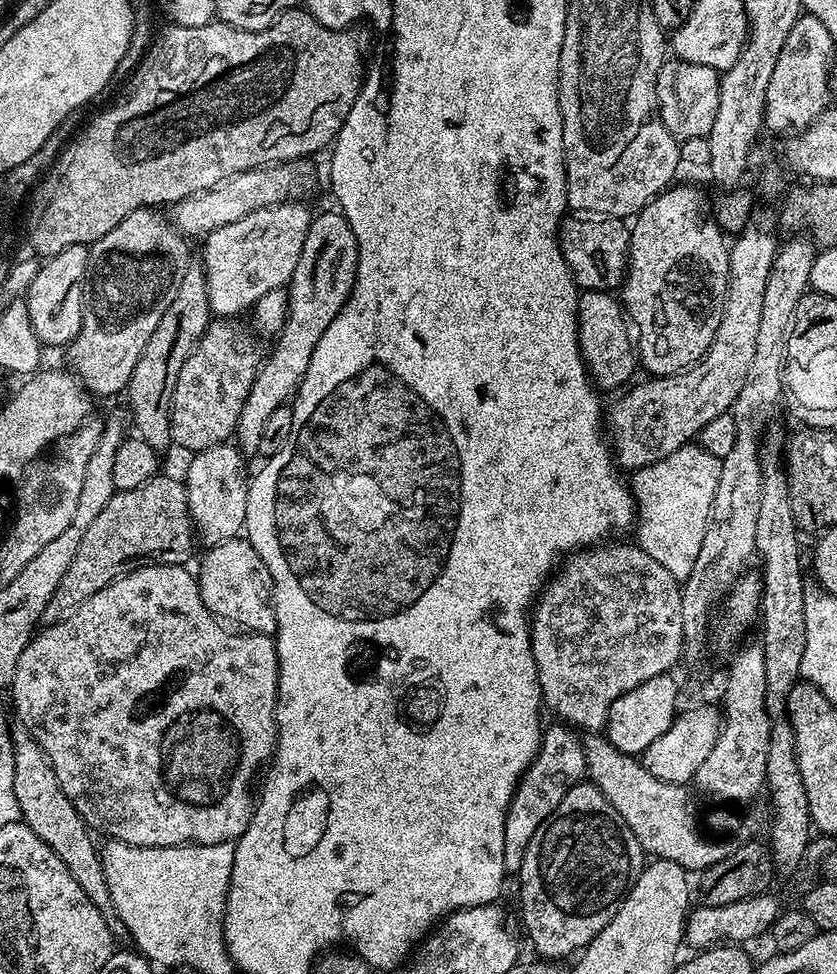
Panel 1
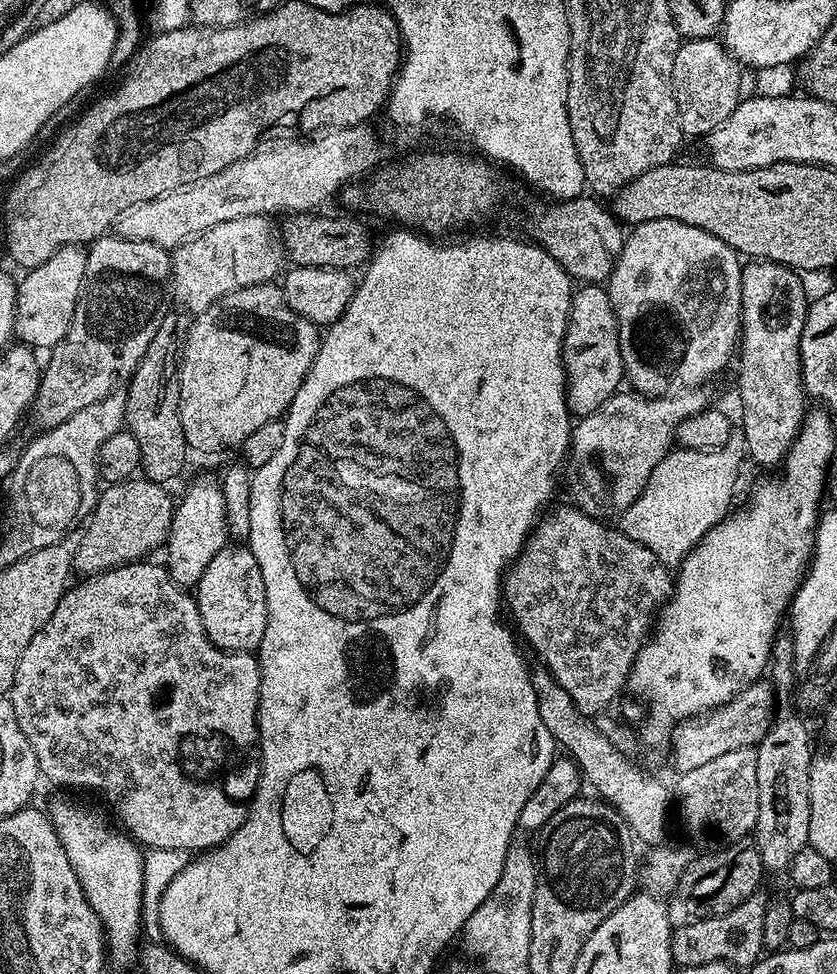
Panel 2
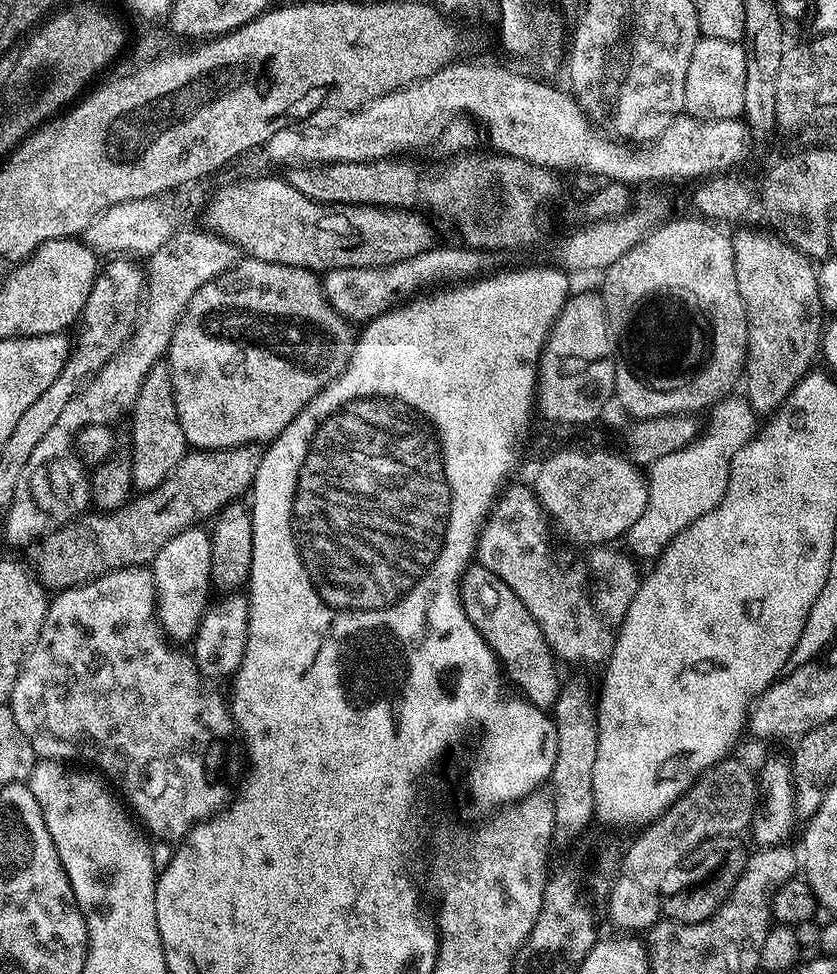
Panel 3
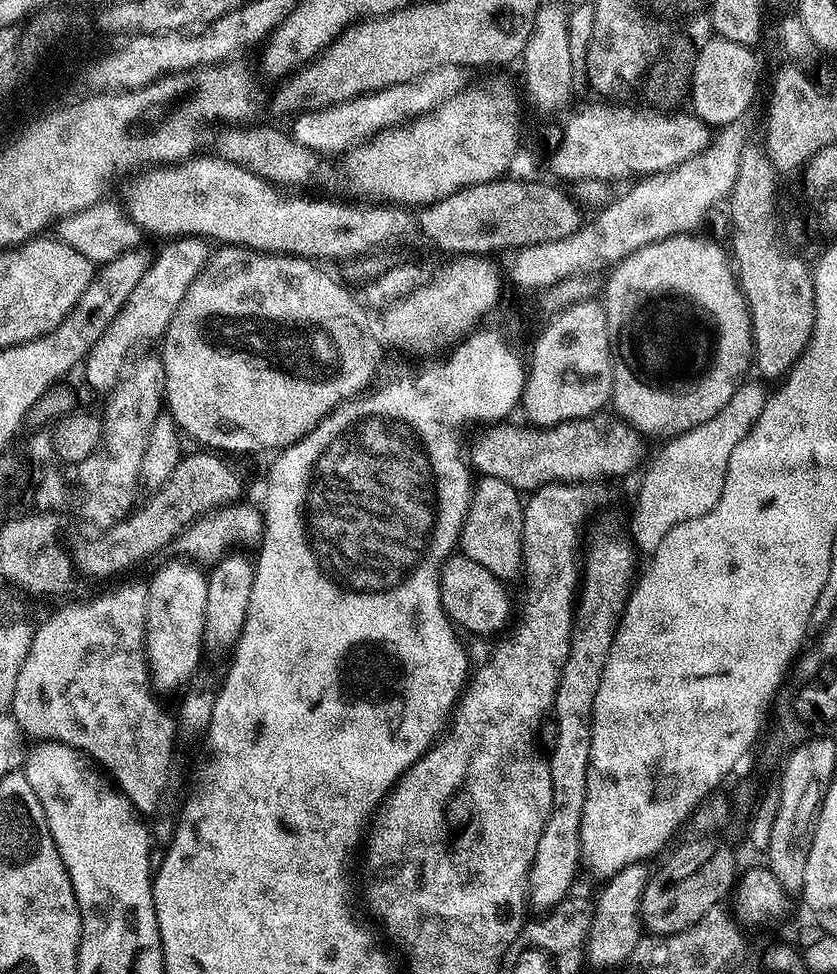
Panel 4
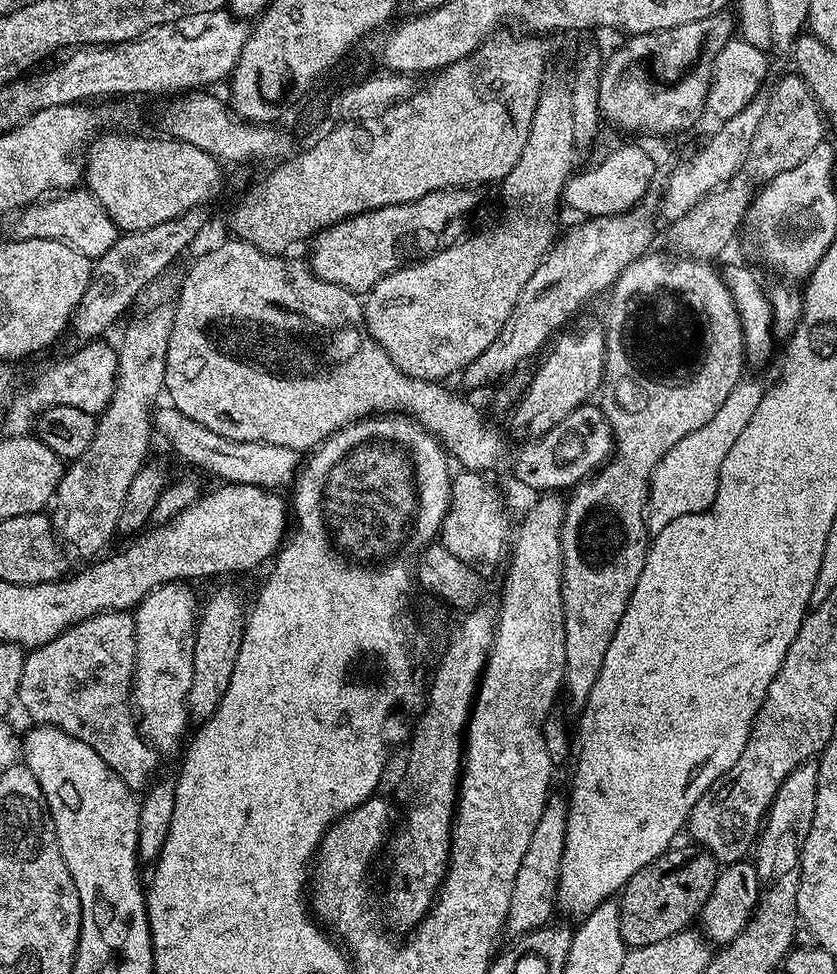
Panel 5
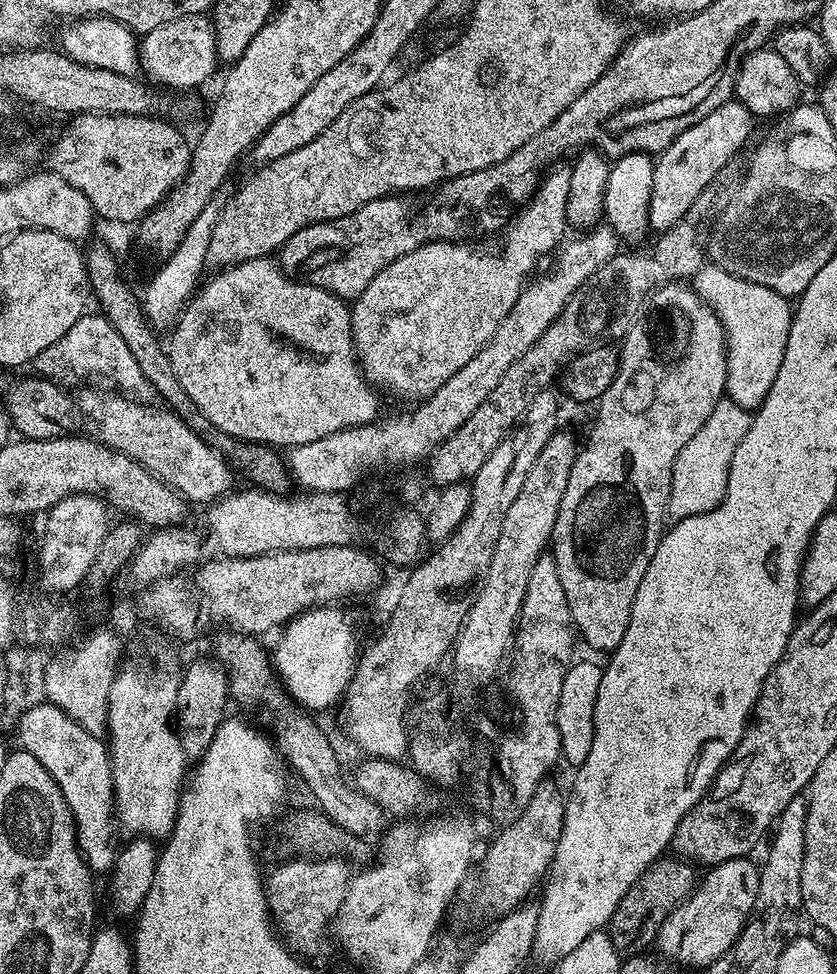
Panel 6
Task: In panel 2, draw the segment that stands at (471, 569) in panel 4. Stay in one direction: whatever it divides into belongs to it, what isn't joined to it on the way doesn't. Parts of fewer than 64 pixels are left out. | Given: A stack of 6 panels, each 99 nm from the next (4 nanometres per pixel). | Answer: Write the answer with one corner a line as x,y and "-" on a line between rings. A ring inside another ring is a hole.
540,666
532,672
532,685
536,691
538,698
538,714
542,714
542,723
546,725
546,730
550,730
550,734
556,739
557,745
571,759
576,761
576,765
580,767
581,777
585,781
592,783
592,788
599,799
609,803
615,808
616,813
621,816
628,824
628,828
637,841
645,840
648,846
656,846
661,843
660,840
664,836
664,831
668,828
668,792
670,796
670,788
663,784
656,776
651,776
648,772
643,772
630,757
624,752
616,749
616,744
599,728
593,717
582,714
582,710
578,710
578,706
574,706
574,698
570,698
570,694
566,694
566,690
562,690
562,686
558,686
558,682
548,673
547,668

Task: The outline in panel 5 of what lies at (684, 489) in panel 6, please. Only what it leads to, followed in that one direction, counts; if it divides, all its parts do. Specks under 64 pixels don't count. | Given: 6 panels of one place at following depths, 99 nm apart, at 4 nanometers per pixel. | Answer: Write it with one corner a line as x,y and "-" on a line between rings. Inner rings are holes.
741,378
730,390
726,402
718,406
718,411
706,426
698,426
682,442
674,442
670,450
658,462
658,466
652,475
652,483
648,490
648,521
649,533
661,532
674,518
682,518
690,514
704,512
712,507
714,498
718,494
718,478
722,474
722,461
726,454
730,454
734,442
738,439
746,422
754,415
758,402
762,402
766,388
756,380

